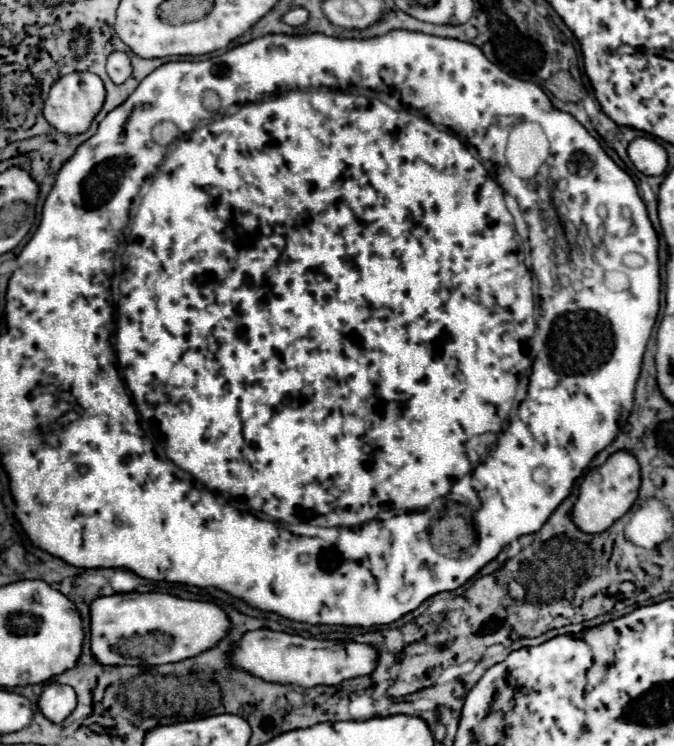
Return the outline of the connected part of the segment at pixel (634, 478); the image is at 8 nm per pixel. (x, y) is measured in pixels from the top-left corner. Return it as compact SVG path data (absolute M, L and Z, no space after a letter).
M614 452L600 468L596 468L600 476L594 476L596 480L592 492L578 492L578 500L572 510L572 520L574 524L588 534L604 532L610 528L618 518L622 518L634 500L638 498L638 488L640 488L640 466L638 460L630 452Z

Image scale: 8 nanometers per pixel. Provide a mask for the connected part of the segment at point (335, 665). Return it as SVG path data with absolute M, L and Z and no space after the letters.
M254 630L246 632L240 640L240 646L232 652L232 664L258 676L268 682L296 684L296 686L338 686L344 680L356 676L368 676L376 668L376 648L360 642L334 642L334 640L316 640L302 638L298 634L272 632L272 630Z

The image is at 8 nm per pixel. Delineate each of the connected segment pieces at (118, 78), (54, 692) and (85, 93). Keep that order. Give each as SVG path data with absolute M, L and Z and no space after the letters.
M112 52L112 56L108 56L108 64L106 64L108 76L112 78L114 84L122 84L132 76L132 64L126 52Z
M48 684L40 696L40 710L52 722L62 722L76 708L76 694L70 686Z
M92 72L66 74L52 86L48 100L44 104L44 116L58 132L76 136L76 134L82 134L90 128L92 120L102 110L104 98L106 98L106 90L104 90L102 80L96 74L92 74Z

